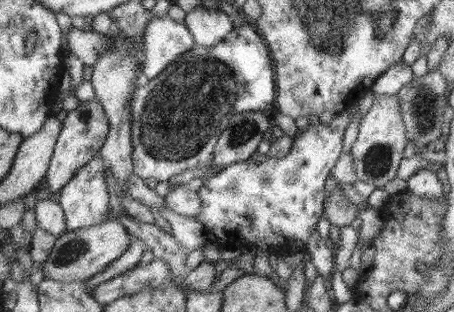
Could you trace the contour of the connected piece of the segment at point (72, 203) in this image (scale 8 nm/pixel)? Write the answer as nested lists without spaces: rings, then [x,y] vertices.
[[[97,153],[95,157],[91,158],[91,161],[79,168],[71,177],[71,181],[59,191],[59,203],[65,212],[67,230],[91,227],[112,219],[109,213],[109,191],[107,190],[107,177],[105,177],[107,166],[109,166],[107,161]]]

